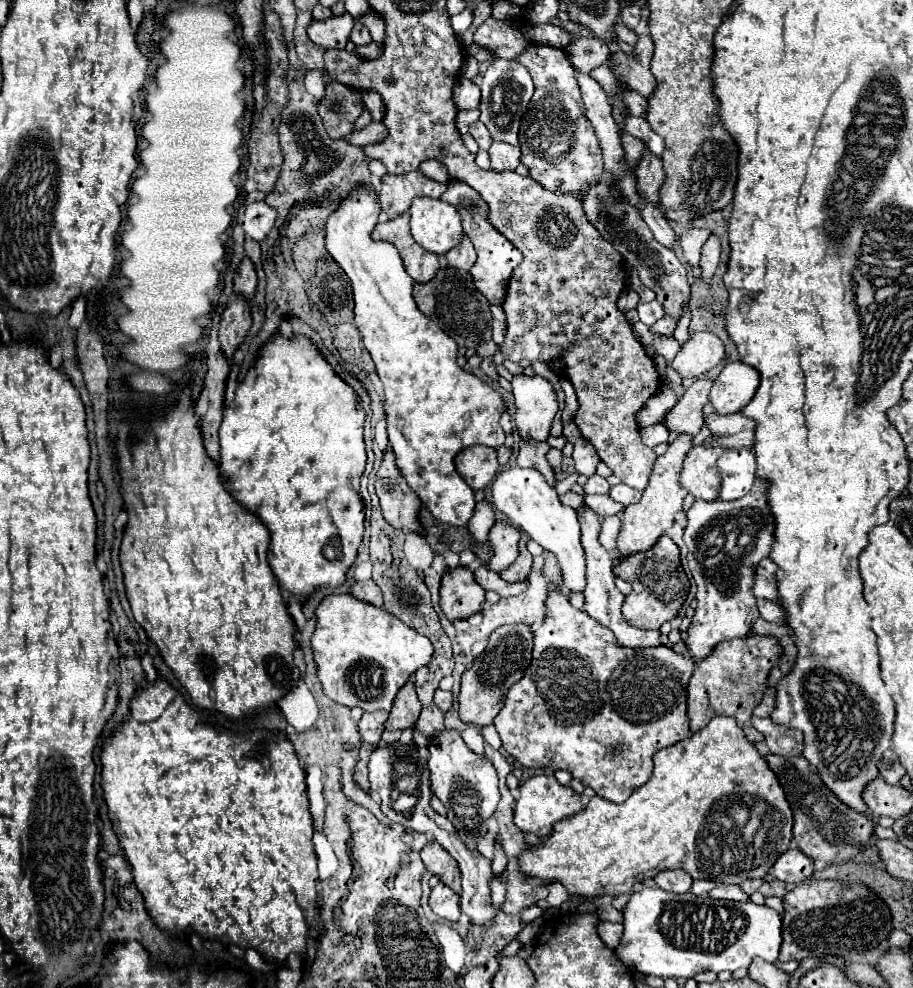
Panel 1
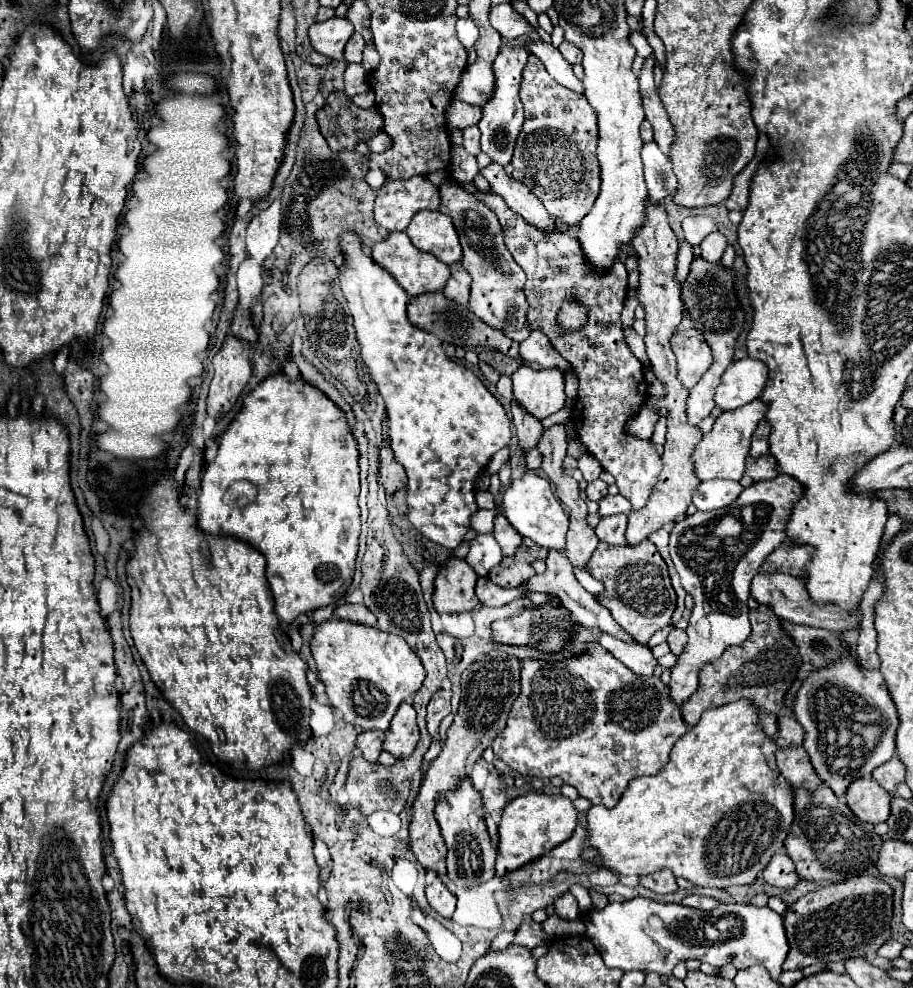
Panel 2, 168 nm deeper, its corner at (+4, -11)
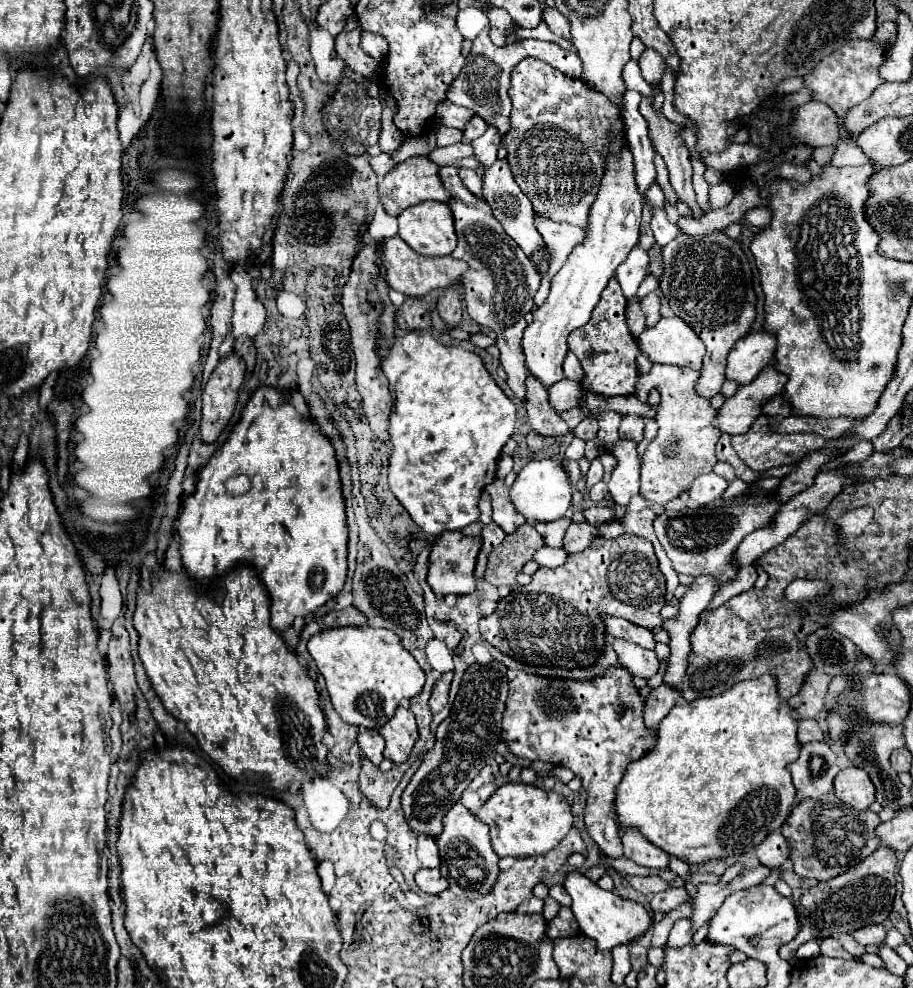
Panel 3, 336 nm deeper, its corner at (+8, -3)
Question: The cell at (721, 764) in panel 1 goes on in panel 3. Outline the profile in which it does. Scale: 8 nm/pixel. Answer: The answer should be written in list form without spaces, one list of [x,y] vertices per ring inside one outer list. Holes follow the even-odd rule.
[[[762,675],[762,677],[752,679],[752,681],[736,683],[734,687],[730,687],[728,691],[724,691],[718,697],[696,699],[692,703],[676,705],[658,727],[656,747],[648,755],[644,755],[640,761],[634,761],[628,765],[628,769],[626,769],[618,789],[616,789],[614,809],[616,809],[618,829],[624,831],[628,827],[636,827],[658,849],[666,851],[670,857],[678,857],[678,859],[686,861],[690,867],[704,865],[708,861],[722,861],[726,857],[740,857],[742,853],[756,849],[768,837],[770,831],[774,831],[776,827],[782,827],[782,823],[786,821],[786,817],[796,801],[796,789],[794,789],[794,783],[792,783],[792,777],[790,777],[786,765],[798,757],[798,751],[800,751],[800,743],[796,739],[796,719],[792,717],[792,707],[778,699],[776,683],[774,683],[774,677],[770,677],[770,675]]]

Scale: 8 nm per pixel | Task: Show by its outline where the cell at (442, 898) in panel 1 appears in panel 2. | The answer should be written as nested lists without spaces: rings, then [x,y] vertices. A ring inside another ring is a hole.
[[[434,881],[432,885],[426,887],[426,897],[432,909],[436,909],[442,917],[450,919],[454,909],[456,909],[456,897],[448,891],[448,887],[442,881]]]

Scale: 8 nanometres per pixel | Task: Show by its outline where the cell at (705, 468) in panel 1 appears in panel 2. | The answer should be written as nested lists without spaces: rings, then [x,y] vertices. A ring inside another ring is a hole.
[[[756,399],[748,405],[742,405],[734,411],[724,411],[710,433],[704,435],[704,439],[696,445],[694,451],[694,467],[698,479],[732,479],[740,481],[744,475],[744,459],[750,451],[750,437],[758,425],[758,421],[768,411],[768,405],[762,399]]]

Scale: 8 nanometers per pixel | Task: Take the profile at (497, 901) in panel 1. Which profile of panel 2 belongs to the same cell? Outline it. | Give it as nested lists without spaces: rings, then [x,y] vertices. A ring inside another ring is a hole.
[[[526,793],[512,799],[498,821],[498,857],[496,873],[508,875],[510,871],[550,853],[554,847],[572,837],[576,829],[576,809],[572,801],[564,795],[544,795],[544,793]]]

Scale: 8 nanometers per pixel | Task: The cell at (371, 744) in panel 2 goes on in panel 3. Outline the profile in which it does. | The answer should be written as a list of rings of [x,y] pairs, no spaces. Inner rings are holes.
[[[362,729],[358,733],[358,745],[374,765],[380,765],[382,761],[382,749],[384,749],[384,739],[376,729]]]

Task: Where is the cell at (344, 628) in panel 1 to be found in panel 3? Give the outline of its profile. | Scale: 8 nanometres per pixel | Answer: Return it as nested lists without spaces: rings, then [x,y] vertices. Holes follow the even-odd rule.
[[[324,627],[310,637],[308,651],[326,679],[330,701],[346,723],[366,729],[382,727],[402,699],[418,695],[424,687],[424,671],[402,647],[400,637],[388,629],[366,627]]]

